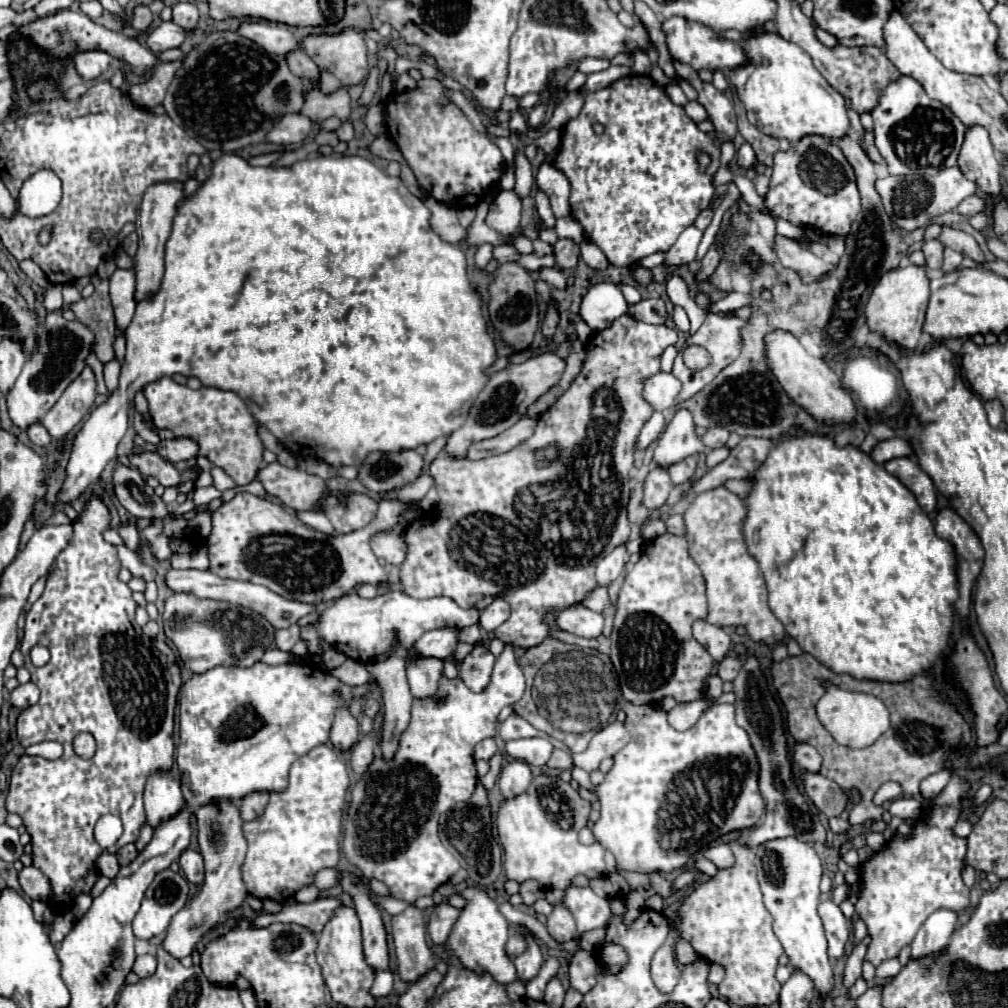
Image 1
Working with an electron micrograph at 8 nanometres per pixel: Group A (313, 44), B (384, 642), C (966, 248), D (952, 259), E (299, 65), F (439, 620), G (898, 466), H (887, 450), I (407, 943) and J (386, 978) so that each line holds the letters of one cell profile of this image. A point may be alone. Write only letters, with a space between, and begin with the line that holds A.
A
B F
C
D
E
G
H
I
J

